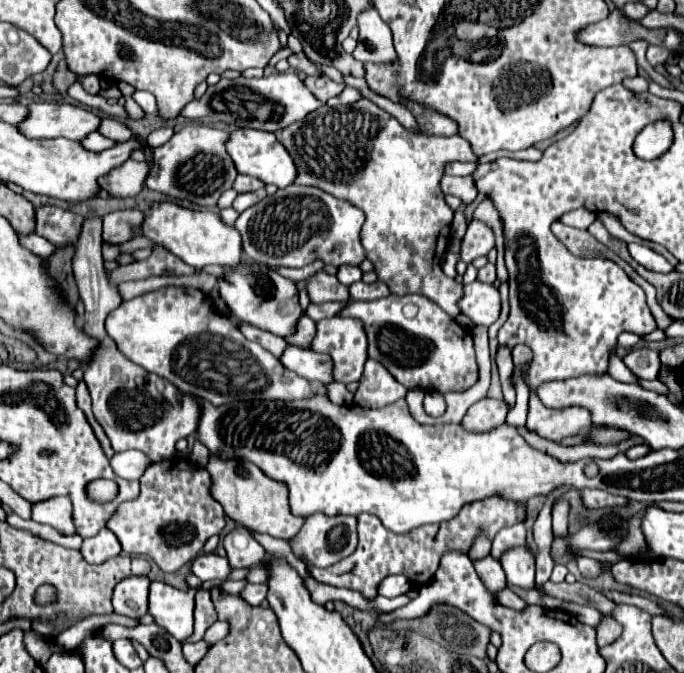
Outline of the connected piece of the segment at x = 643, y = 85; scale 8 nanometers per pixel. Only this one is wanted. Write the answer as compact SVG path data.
M640 75L626 78L622 84L624 84L628 90L632 90L632 92L644 92L648 90L648 80Z

